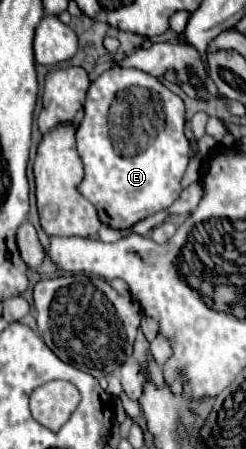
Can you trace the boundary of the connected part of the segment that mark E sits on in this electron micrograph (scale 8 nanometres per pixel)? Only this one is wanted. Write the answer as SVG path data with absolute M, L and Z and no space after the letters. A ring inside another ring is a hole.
M110 68L88 88L84 120L76 130L76 148L86 172L78 186L80 194L96 206L102 224L118 230L132 228L158 210L166 210L180 196L180 180L190 160L190 142L184 136L184 102L146 72ZM146 110L164 118L152 122ZM166 122L168 138L158 138Z

